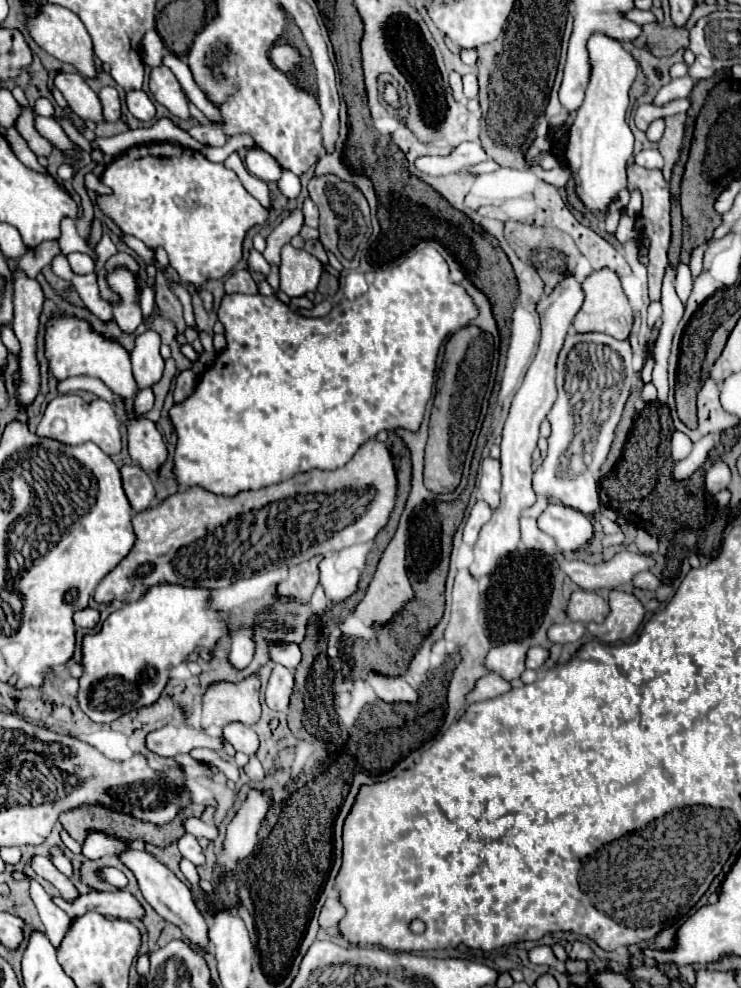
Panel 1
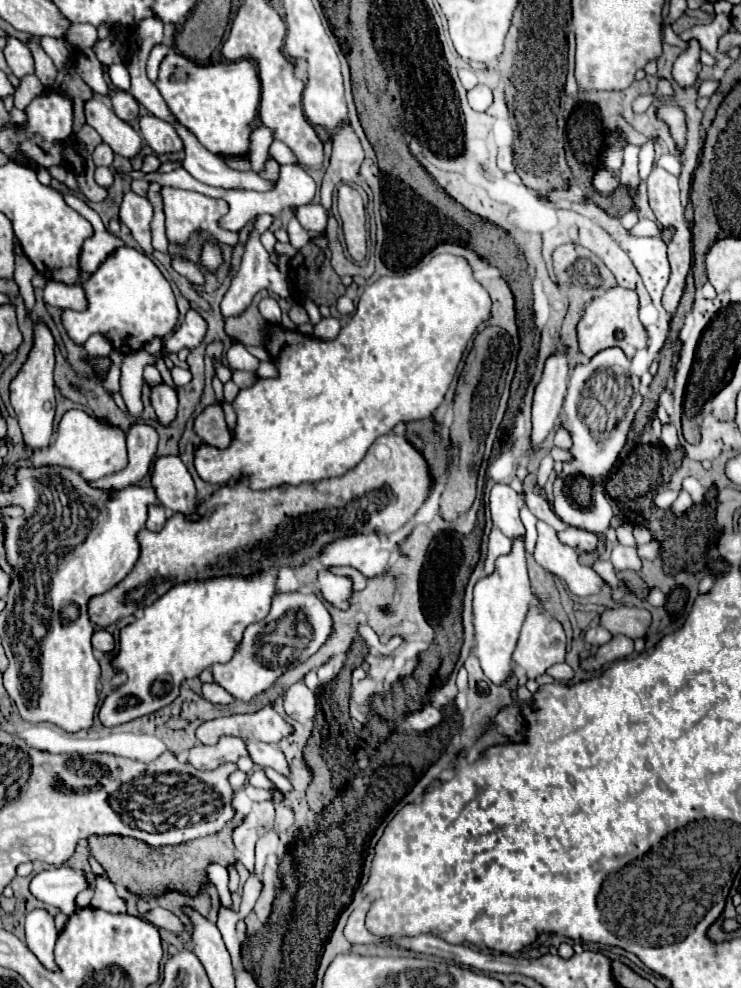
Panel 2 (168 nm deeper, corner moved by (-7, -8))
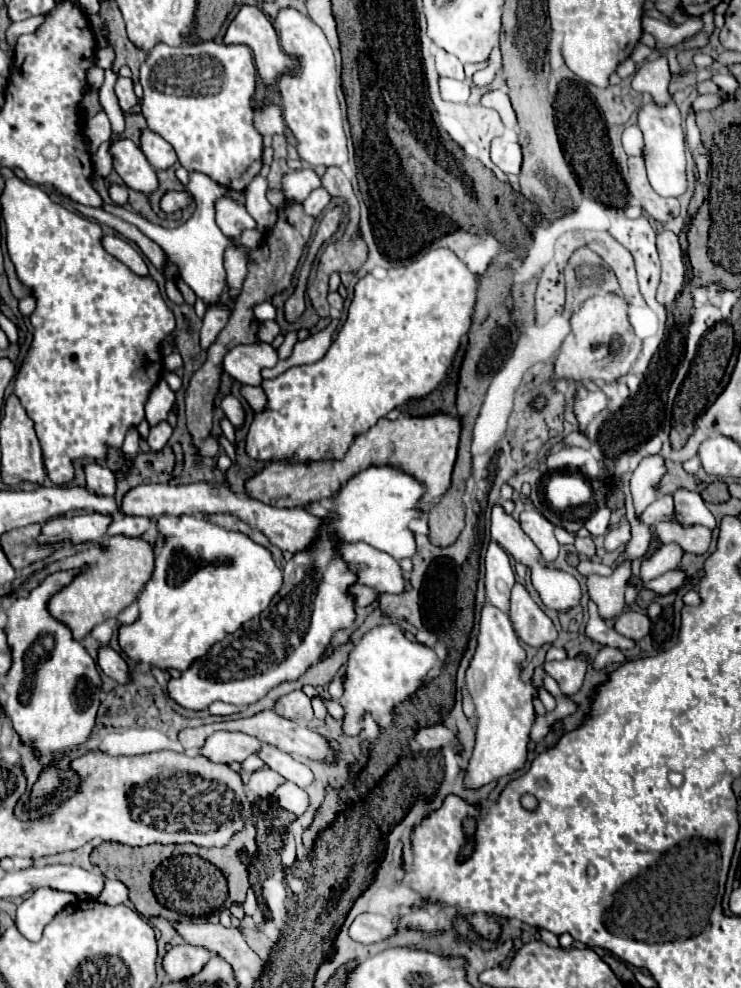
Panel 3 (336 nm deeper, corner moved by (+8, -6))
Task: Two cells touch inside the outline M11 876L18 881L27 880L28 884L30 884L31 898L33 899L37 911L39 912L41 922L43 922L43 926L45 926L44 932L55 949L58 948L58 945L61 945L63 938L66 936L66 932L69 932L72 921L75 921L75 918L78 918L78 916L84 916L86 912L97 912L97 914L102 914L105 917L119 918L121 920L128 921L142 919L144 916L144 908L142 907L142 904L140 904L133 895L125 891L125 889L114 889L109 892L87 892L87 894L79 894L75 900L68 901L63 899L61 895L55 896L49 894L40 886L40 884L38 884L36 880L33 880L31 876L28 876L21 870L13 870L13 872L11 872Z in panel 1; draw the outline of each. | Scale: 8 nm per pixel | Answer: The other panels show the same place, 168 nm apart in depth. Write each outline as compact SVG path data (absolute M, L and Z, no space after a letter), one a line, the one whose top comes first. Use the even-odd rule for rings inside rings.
M13 870L11 876L18 881L27 880L28 884L30 884L31 898L39 912L41 922L45 926L44 932L53 947L57 949L58 945L61 945L63 938L65 938L66 932L69 932L72 918L69 918L61 908L54 904L51 900L51 894L46 892L31 876L28 876L21 870Z
M125 889L87 892L79 894L77 899L68 901L61 895L51 895L51 900L61 908L72 921L86 912L97 912L105 917L121 920L137 920L144 916L142 904Z

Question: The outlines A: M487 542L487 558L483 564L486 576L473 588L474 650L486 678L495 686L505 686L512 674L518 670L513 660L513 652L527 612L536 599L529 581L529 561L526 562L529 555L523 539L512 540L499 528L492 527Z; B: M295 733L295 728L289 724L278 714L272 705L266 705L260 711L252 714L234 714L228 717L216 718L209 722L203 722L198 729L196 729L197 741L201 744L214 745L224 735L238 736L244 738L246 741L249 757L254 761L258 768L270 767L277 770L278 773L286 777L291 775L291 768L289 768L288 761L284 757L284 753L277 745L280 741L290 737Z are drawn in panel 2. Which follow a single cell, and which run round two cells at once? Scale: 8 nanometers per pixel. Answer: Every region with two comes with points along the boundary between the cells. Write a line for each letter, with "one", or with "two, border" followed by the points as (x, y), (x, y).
A: two, border (512, 540), (511, 549), (495, 560), (494, 571), (486, 575)
B: two, border (246, 741), (259, 740), (276, 745)

